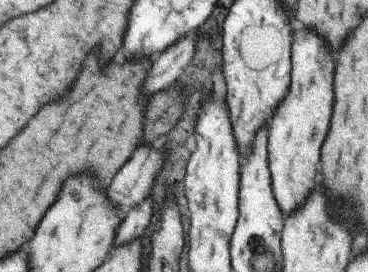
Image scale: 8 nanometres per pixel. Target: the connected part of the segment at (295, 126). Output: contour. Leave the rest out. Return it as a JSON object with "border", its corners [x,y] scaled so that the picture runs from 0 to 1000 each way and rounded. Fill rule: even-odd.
{"border":[[[804,96],[813,103],[813,118],[802,118],[799,107],[793,158],[788,162],[788,313],[777,357],[766,379],[755,382],[745,423],[723,463],[723,548],[736,699],[769,801],[810,768],[856,684],[867,544],[878,529],[878,507],[883,507],[883,485],[894,463],[899,382],[905,382],[905,338],[899,338],[905,206],[889,191],[889,176],[878,169],[878,147],[848,107],[823,110],[823,96]]]}

